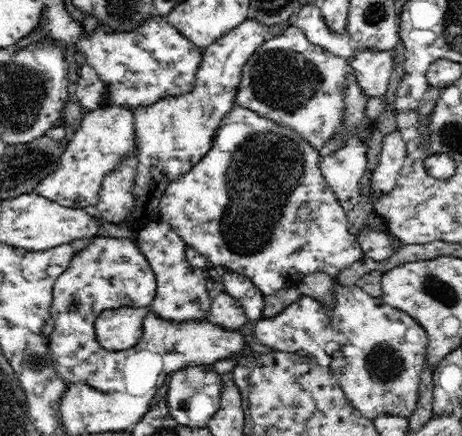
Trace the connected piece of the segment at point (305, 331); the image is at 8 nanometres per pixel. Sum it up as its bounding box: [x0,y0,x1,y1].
[253,280,428,418]

